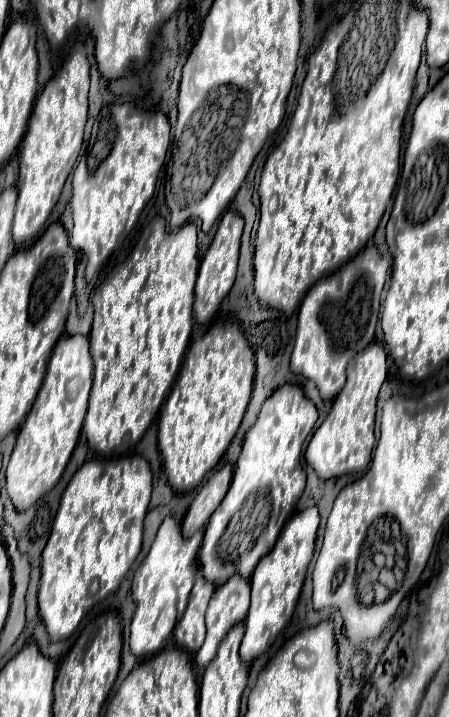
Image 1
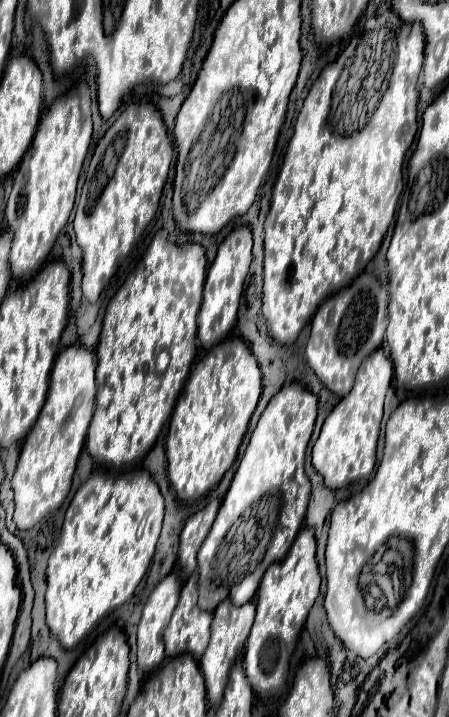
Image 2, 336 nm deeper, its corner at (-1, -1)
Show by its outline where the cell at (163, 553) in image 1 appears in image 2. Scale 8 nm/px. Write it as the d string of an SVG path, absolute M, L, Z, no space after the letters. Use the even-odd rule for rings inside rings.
M172 569L150 593L142 617L138 623L138 667L144 673L152 673L160 667L164 659L164 627L168 625L172 611L178 605L180 599L180 573L178 569Z

